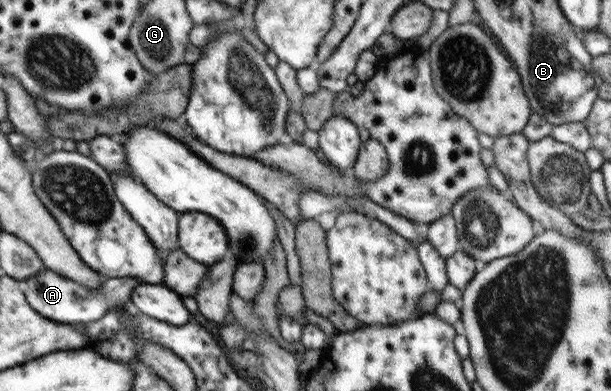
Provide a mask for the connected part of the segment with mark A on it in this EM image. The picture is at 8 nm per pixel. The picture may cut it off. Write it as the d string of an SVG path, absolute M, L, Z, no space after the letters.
M47 267L33 277L27 277L23 280L27 285L25 297L29 305L38 311L39 315L57 323L74 326L95 323L95 321L103 318L113 306L130 304L133 290L142 283L137 278L105 278L100 289L87 289Z

